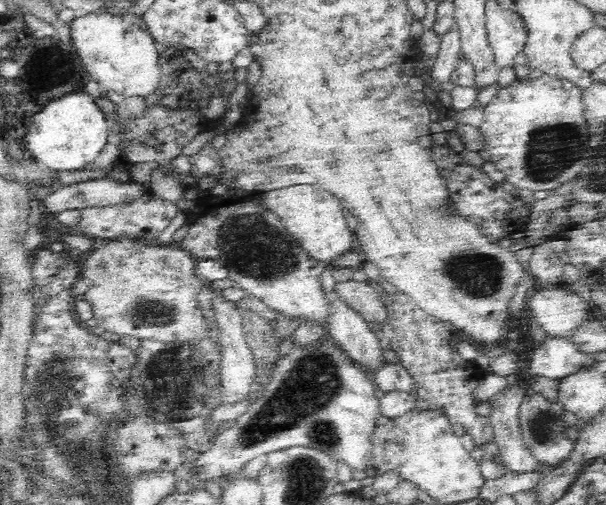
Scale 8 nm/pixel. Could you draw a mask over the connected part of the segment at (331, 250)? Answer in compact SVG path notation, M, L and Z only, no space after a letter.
M292 185L286 189L276 189L264 194L267 209L282 218L288 233L299 241L310 259L331 267L336 257L357 250L356 235L348 227L342 205L327 191L316 185Z

